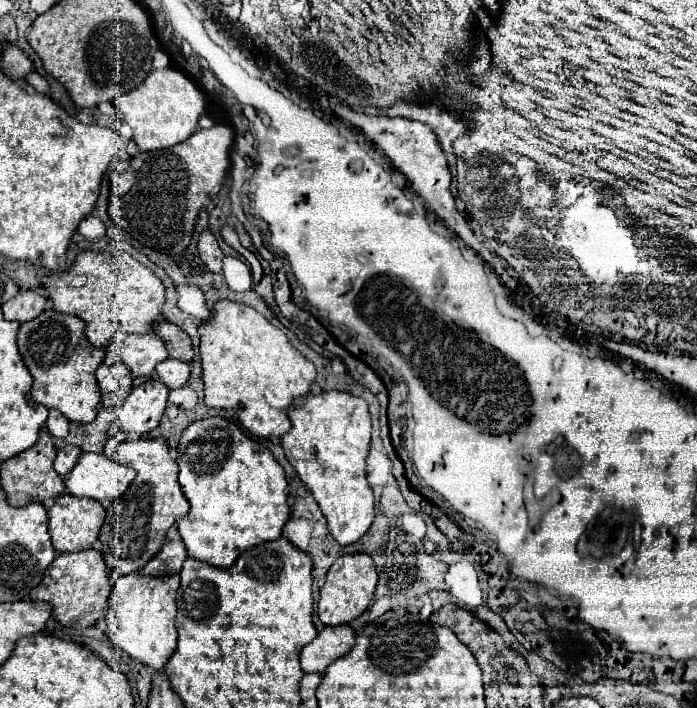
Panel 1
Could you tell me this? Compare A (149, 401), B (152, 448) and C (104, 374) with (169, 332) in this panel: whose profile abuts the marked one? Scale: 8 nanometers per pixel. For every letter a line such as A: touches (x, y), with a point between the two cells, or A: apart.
A: apart
B: apart
C: apart

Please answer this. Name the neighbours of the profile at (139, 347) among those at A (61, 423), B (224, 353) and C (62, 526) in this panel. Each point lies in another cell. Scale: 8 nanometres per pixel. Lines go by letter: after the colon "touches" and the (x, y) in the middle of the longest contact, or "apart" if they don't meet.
A: apart
B: apart
C: apart

